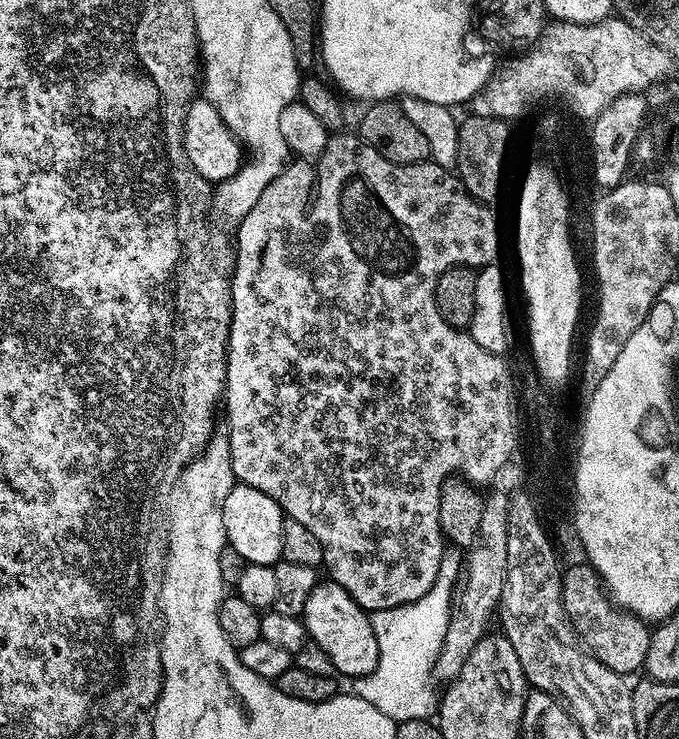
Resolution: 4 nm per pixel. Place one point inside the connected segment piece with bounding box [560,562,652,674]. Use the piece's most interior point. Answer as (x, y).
(620, 640)

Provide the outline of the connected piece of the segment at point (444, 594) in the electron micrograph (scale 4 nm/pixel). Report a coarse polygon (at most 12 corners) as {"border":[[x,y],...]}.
{"border":[[461,559],[422,598],[371,613],[379,662],[352,690],[396,723],[429,719]]}

